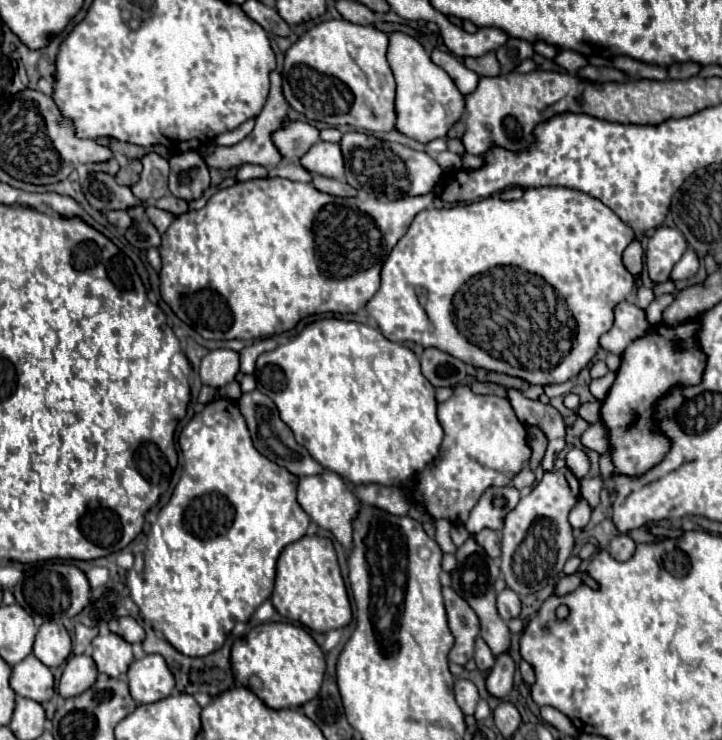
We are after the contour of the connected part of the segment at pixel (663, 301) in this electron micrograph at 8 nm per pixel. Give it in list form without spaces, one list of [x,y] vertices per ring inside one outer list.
[[[671,294],[657,296],[657,298],[645,308],[647,320],[649,320],[651,324],[661,324],[661,322],[663,322],[663,310],[665,310],[671,302],[673,302],[673,296],[671,296]]]

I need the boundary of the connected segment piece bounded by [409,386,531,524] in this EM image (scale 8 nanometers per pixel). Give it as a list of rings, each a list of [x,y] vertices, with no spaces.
[[[457,386],[453,390],[453,396],[447,402],[439,404],[437,418],[445,432],[445,438],[443,438],[441,450],[435,456],[435,460],[431,464],[427,464],[421,472],[417,472],[409,478],[411,500],[425,506],[425,510],[437,520],[445,518],[453,524],[463,524],[469,518],[469,512],[473,510],[473,506],[477,504],[477,500],[485,488],[511,484],[513,476],[525,466],[525,462],[531,456],[531,448],[527,446],[527,430],[517,420],[509,400],[499,398],[499,396],[475,394],[475,392],[471,392],[469,386]]]

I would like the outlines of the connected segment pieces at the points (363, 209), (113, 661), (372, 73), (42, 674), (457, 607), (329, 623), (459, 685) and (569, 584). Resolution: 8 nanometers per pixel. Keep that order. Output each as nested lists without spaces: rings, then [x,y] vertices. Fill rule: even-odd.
[[[255,178],[255,180],[247,180],[247,182],[237,182],[229,188],[223,188],[217,194],[213,194],[201,210],[189,210],[185,214],[177,216],[173,220],[173,224],[167,228],[167,232],[163,234],[161,246],[159,246],[159,254],[161,254],[161,262],[163,262],[161,272],[159,272],[161,296],[185,324],[189,324],[203,338],[209,338],[209,340],[233,340],[233,338],[257,340],[257,338],[267,338],[267,336],[273,336],[273,334],[281,334],[285,330],[293,328],[301,318],[311,316],[311,314],[321,314],[321,312],[353,314],[361,306],[365,306],[369,302],[369,298],[379,290],[381,266],[387,260],[389,252],[399,242],[399,238],[407,232],[415,214],[425,210],[431,204],[431,200],[439,194],[439,190],[441,190],[441,186],[433,188],[425,196],[401,198],[401,200],[395,200],[395,202],[379,202],[379,200],[361,200],[357,196],[339,198],[339,196],[323,194],[323,192],[315,190],[315,186],[311,186],[311,184],[291,182],[291,180],[285,180],[285,178]]]
[[[99,634],[93,642],[93,660],[97,664],[97,670],[101,674],[107,674],[111,678],[119,678],[129,670],[129,664],[133,662],[133,650],[131,644],[117,634]]]
[[[323,20],[309,28],[287,52],[283,64],[283,94],[285,100],[307,120],[325,122],[329,126],[349,124],[355,130],[391,132],[395,130],[395,80],[387,64],[387,34],[375,26],[361,26],[347,20]],[[347,88],[353,96],[347,96]]]
[[[33,654],[13,666],[11,688],[15,690],[15,694],[31,698],[35,702],[47,702],[53,696],[53,686],[55,680],[51,670]]]
[[[449,586],[443,588],[443,600],[445,600],[445,610],[447,610],[447,622],[449,630],[455,638],[455,646],[449,652],[449,660],[455,664],[465,666],[475,652],[475,638],[479,636],[479,618],[467,606],[459,594],[455,594]]]
[[[303,536],[301,540],[283,548],[277,558],[275,590],[272,592],[271,602],[283,618],[299,622],[315,632],[329,632],[351,622],[353,612],[347,588],[341,578],[333,542],[329,538]]]
[[[455,680],[455,698],[457,698],[457,704],[463,710],[463,714],[469,716],[475,712],[475,706],[479,702],[479,692],[477,692],[473,682]]]
[[[577,572],[577,574],[571,574],[571,576],[563,576],[557,584],[555,584],[555,590],[553,594],[555,596],[563,596],[563,594],[569,594],[573,592],[581,582],[585,582],[592,589],[597,589],[599,587],[598,583],[592,578],[589,578],[585,572]]]

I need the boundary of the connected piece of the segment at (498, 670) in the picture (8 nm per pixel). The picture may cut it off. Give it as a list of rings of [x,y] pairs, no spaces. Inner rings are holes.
[[[509,652],[499,654],[495,658],[495,666],[487,676],[487,690],[497,698],[507,696],[509,690],[513,688],[513,674],[515,674],[515,662],[511,654]]]

